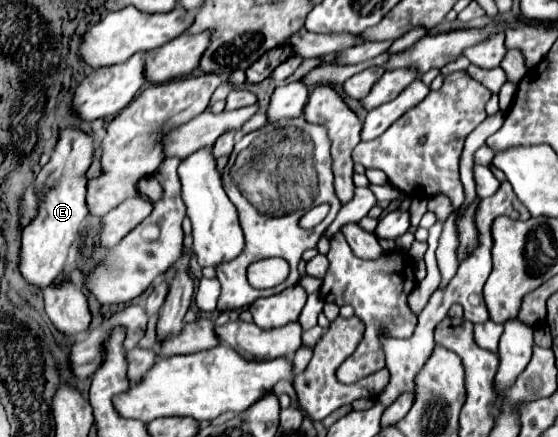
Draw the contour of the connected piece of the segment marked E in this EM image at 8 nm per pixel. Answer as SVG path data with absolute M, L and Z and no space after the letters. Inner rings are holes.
M63 128L57 148L49 160L47 166L39 172L35 180L35 192L39 196L37 214L31 220L31 224L25 226L23 242L21 242L21 274L23 278L37 286L45 288L49 286L63 270L63 264L67 262L69 248L77 240L83 220L87 216L85 206L85 186L87 186L87 170L93 162L93 140L73 128Z

